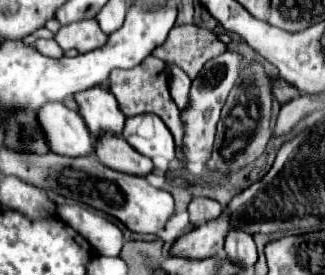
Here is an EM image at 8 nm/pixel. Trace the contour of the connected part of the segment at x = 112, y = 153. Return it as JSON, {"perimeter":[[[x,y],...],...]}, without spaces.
{"perimeter":[[[106,136],[106,140],[100,140],[96,144],[96,148],[98,160],[116,172],[144,178],[154,170],[152,160],[138,154],[122,136]]]}

